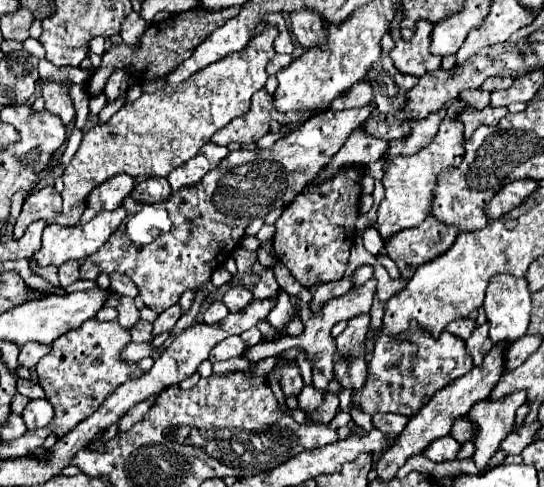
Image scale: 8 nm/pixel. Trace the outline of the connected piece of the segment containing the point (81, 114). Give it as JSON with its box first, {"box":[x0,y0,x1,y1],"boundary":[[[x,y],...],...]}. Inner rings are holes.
{"box":[69,83,89,130],"boundary":[[[70,83],[69,94],[76,109],[75,126],[82,130],[89,116],[89,95],[85,86]]]}

